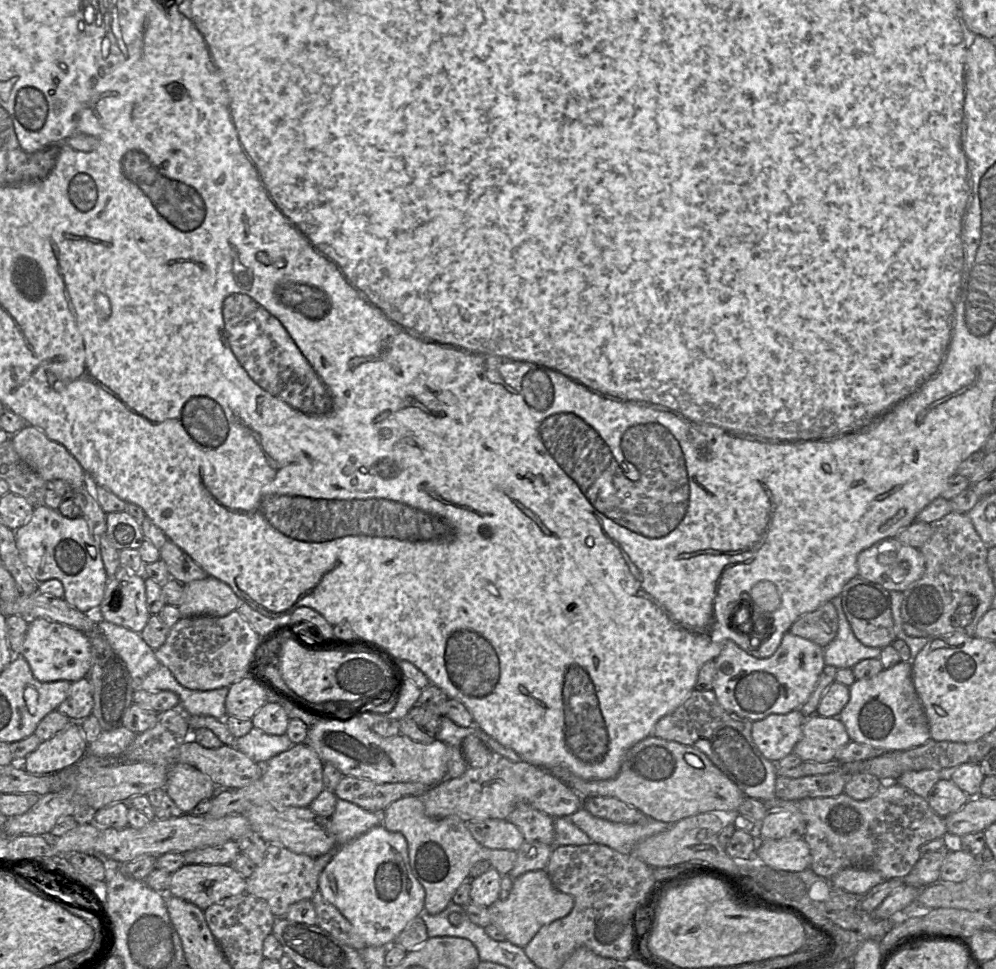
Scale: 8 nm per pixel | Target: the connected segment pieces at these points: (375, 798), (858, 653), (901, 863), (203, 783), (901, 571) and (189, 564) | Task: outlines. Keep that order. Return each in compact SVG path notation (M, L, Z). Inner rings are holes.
M343 776L333 791L337 799L352 802L370 812L384 812L396 800L405 796L421 796L433 786L421 783L375 783L373 781Z
M841 597L831 600L838 617L838 630L835 638L824 648L824 662L840 668L852 668L859 661L868 658L879 658L881 649L863 645L854 635L843 611Z
M896 781L883 782L880 790L866 800L855 800L842 793L835 797L781 800L774 798L766 803L770 811L799 811L806 822L804 840L811 852L810 868L819 876L832 878L845 868L868 868L877 871L885 879L904 878L921 858L920 848L947 835L944 818L933 812L925 798L901 786Z
M176 763L168 771L166 791L183 814L189 814L204 799L212 799L218 788L211 778L193 766Z
M896 537L885 538L859 553L857 567L859 577L880 584L888 591L903 592L922 577L925 559L919 549L901 543Z
M169 539L160 549L160 559L166 564L171 578L181 584L209 576L186 552Z

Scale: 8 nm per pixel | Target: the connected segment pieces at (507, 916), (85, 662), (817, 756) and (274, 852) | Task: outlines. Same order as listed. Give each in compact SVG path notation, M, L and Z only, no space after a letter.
M529 871L513 881L507 899L497 900L488 907L491 924L494 924L510 943L524 948L544 926L567 916L574 906L572 896L557 890L547 871Z
M45 618L26 619L28 628L20 652L29 664L33 676L40 682L69 681L87 677L92 655L89 639L83 632Z
M813 714L806 718L802 735L793 753L802 762L828 762L850 742L844 724L838 717L823 717Z
M268 844L264 861L246 879L246 893L266 901L276 918L284 917L292 904L311 900L318 891L321 872L315 858L296 854L277 844Z

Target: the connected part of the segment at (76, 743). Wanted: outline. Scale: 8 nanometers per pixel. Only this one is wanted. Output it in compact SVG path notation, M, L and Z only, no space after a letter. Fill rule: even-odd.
M81 722L69 725L30 753L20 764L33 775L48 775L78 763L87 753Z

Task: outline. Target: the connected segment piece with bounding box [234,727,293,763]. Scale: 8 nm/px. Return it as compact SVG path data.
M256 727L237 738L234 744L239 751L256 763L265 763L279 753L287 751L292 745L286 734L270 735Z

